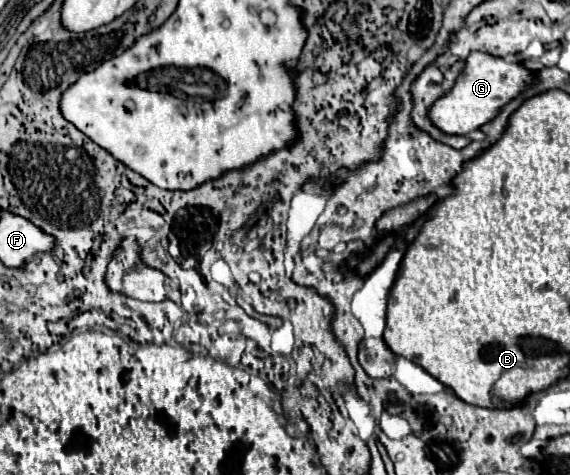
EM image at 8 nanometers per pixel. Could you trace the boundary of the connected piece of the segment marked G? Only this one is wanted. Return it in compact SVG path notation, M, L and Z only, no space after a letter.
M470 54L466 58L464 72L456 78L456 84L450 94L438 98L430 110L430 118L434 126L438 126L446 134L470 134L480 126L494 120L500 110L514 98L518 98L524 90L540 84L538 74L528 70L520 62L510 62L504 58L496 58L490 54Z

